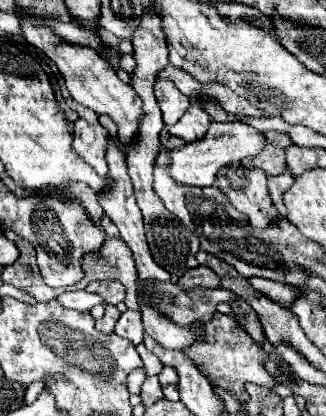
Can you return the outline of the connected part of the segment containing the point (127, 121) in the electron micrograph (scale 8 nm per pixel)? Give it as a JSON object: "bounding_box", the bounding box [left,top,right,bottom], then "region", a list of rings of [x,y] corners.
{"bounding_box":[21,20,141,144],"region":[[[21,20],[21,28],[23,28],[23,38],[31,46],[35,46],[43,54],[47,54],[57,64],[61,76],[65,78],[65,84],[67,84],[67,90],[69,90],[71,98],[75,102],[79,102],[81,106],[87,106],[87,108],[95,110],[97,114],[111,116],[115,120],[115,124],[119,126],[119,132],[117,132],[119,140],[123,144],[129,144],[133,140],[133,134],[137,132],[137,118],[141,116],[141,100],[139,100],[139,96],[135,96],[135,92],[131,92],[131,86],[125,84],[115,74],[111,64],[91,48],[73,46],[73,44],[63,42],[47,26],[33,24],[31,20]]]}

